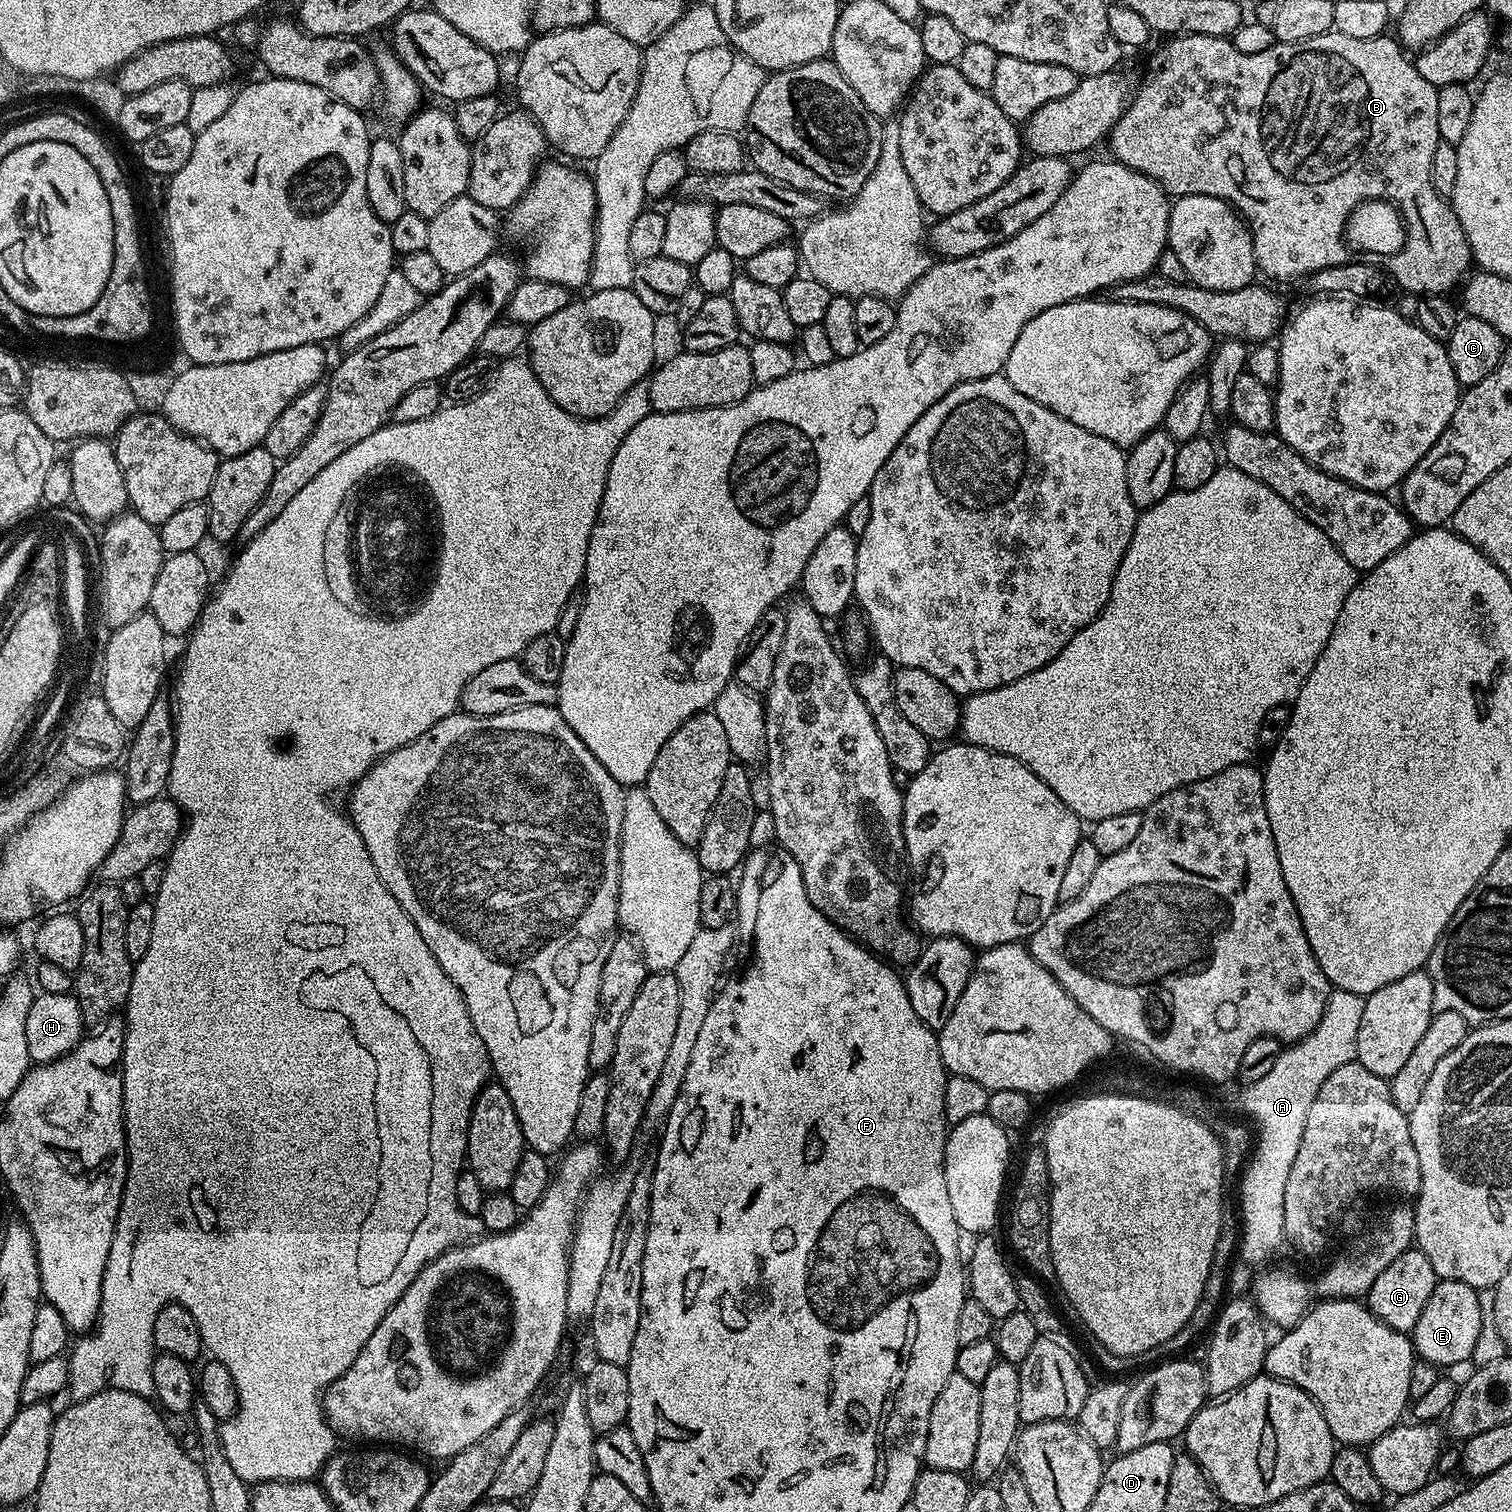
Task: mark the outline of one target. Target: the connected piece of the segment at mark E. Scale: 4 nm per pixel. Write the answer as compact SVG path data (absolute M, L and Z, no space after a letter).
M1440 1280L1436 1289L1430 1294L1430 1302L1426 1302L1426 1310L1422 1310L1422 1318L1413 1326L1410 1339L1415 1355L1421 1360L1437 1366L1444 1364L1460 1364L1471 1361L1474 1342L1478 1342L1478 1330L1482 1326L1482 1310L1478 1302L1477 1289L1466 1286L1457 1280Z

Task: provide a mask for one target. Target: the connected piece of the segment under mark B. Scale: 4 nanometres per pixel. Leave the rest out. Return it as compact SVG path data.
M1333 30L1293 44L1273 43L1271 48L1262 50L1262 54L1242 54L1242 50L1232 45L1231 39L1222 36L1174 36L1157 50L1156 57L1152 60L1152 77L1141 88L1139 85L1133 91L1132 99L1128 101L1128 109L1124 111L1122 118L1118 118L1106 144L1112 147L1111 155L1119 163L1158 182L1169 197L1206 194L1228 201L1246 221L1248 231L1252 234L1257 269L1276 280L1292 280L1295 276L1308 278L1318 270L1343 264L1341 225L1348 209L1352 208L1352 204L1356 204L1357 200L1364 199L1364 196L1392 197L1399 201L1400 207L1404 208L1405 215L1408 216L1409 240L1403 251L1391 255L1387 264L1382 266L1385 273L1395 283L1397 280L1404 287L1405 293L1443 296L1451 293L1451 288L1455 289L1469 275L1474 261L1468 239L1456 220L1451 203L1440 196L1430 182L1430 158L1434 158L1434 146L1438 146L1441 139L1438 134L1438 90L1433 84L1426 82L1422 74L1418 74L1415 63L1411 59L1407 60L1404 55L1405 49L1388 34L1374 38L1350 38Z

